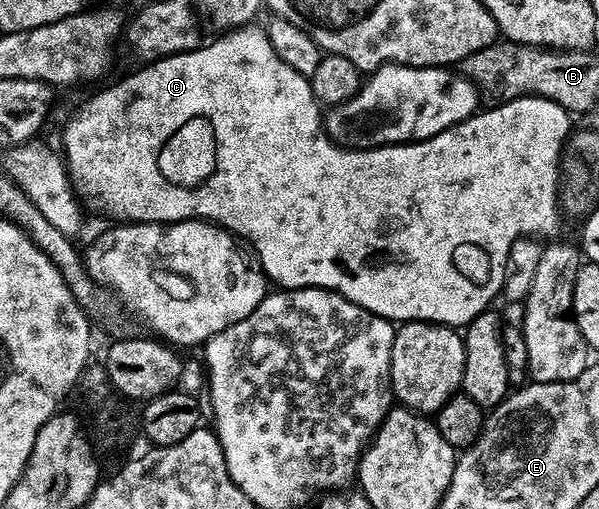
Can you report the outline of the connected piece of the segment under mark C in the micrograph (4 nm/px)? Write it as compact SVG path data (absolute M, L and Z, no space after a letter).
M248 24L245 26L236 26L235 29L229 30L218 35L220 38L216 42L208 44L200 44L196 50L187 50L184 54L171 54L167 58L157 58L154 62L140 65L140 70L136 74L131 74L128 78L123 78L120 82L115 82L112 86L104 88L100 94L95 94L67 124L67 131L63 134L63 146L67 149L65 153L65 166L69 171L71 185L78 197L81 199L82 205L88 211L104 210L109 217L115 218L111 220L122 220L124 223L132 222L184 222L190 218L198 218L200 222L214 222L217 226L222 226L224 230L231 231L236 239L244 240L253 249L259 253L258 265L261 267L264 275L272 283L275 282L276 287L283 290L305 290L314 288L317 290L331 290L341 297L349 299L353 304L357 304L361 308L365 308L370 314L376 314L382 318L386 318L392 324L402 324L404 322L438 322L441 326L450 326L452 328L466 327L468 322L472 322L478 314L484 313L488 309L487 306L496 297L500 297L503 288L503 279L506 276L507 254L510 252L510 245L515 240L524 236L542 236L541 234L555 234L559 230L559 214L561 215L560 193L561 193L561 155L565 150L565 143L568 141L569 135L572 133L573 121L572 115L561 104L557 104L548 98L537 98L528 96L526 98L515 98L511 102L500 102L492 105L492 110L486 108L480 109L478 112L466 118L463 122L458 122L455 126L450 126L448 130L441 131L440 134L434 134L432 138L424 138L422 142L404 142L394 146L372 146L370 150L356 150L341 146L337 142L331 141L331 137L327 135L325 129L325 118L321 113L319 101L313 96L309 78L302 75L301 72L295 71L285 61L281 60L277 52L274 51L273 44L270 43L266 29L259 24Z

